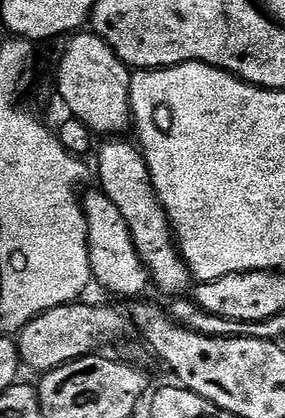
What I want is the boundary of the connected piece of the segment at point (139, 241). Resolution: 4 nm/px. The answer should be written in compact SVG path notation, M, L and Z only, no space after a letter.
M124 138L105 139L108 141L101 148L99 145L95 149L94 157L96 156L96 164L100 167L99 187L108 195L110 202L114 202L118 210L122 210L122 218L126 218L134 246L142 262L148 267L151 283L155 287L157 284L164 292L187 293L190 288L188 265L178 255L170 239L168 215L164 212L164 205L156 197L143 151L133 141L132 145L130 141L120 139Z

